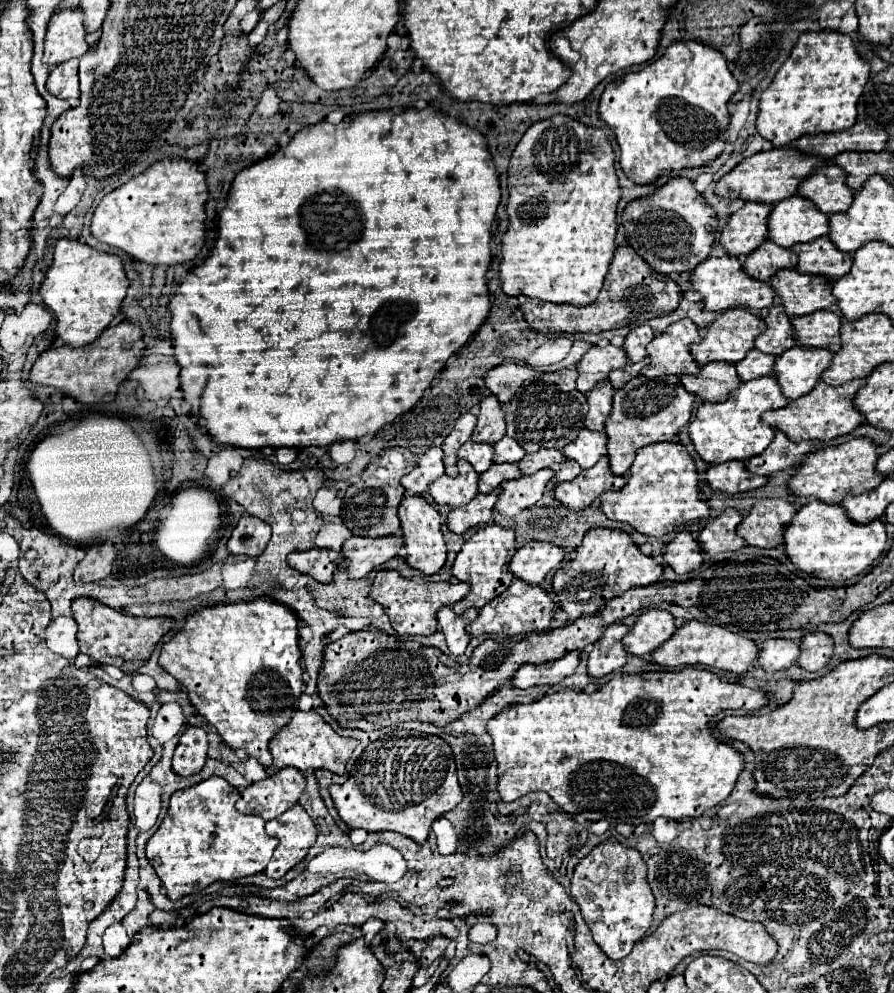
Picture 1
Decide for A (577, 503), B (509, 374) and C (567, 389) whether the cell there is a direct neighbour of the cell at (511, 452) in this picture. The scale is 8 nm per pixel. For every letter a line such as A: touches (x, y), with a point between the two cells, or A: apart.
A: apart
B: apart
C: touches (517, 442)

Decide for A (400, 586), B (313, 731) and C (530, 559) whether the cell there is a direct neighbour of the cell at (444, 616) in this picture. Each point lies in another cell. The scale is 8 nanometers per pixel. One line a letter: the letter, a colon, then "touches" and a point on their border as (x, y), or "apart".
A: touches (435, 615)
B: apart
C: apart

